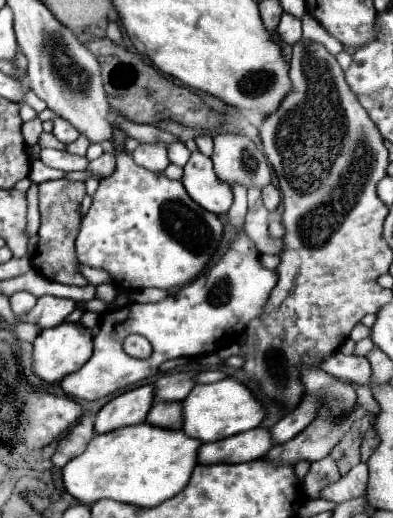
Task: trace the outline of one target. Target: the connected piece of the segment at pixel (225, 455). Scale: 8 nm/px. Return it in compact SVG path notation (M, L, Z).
M254 428L246 434L236 434L222 442L202 444L198 450L198 464L240 464L262 458L272 448L270 432Z

